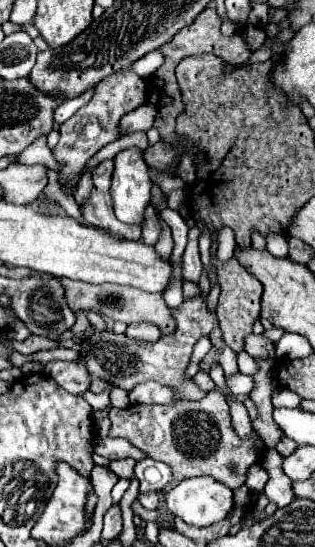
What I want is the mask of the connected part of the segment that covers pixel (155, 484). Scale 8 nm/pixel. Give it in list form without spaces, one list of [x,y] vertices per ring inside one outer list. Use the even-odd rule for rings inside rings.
[[[143,459],[135,465],[135,477],[141,483],[141,493],[147,491],[161,491],[171,481],[171,469],[165,463]]]

